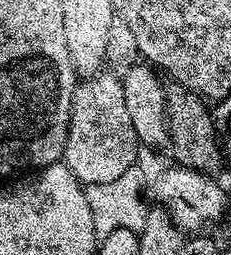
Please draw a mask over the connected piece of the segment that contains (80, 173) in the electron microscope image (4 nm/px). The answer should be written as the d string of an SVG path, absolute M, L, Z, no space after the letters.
M103 75L84 79L76 87L75 101L71 104L71 125L63 160L84 186L120 178L125 170L137 164L141 151L139 135L133 130L133 117L129 115L129 102L125 100L123 81L118 75Z

